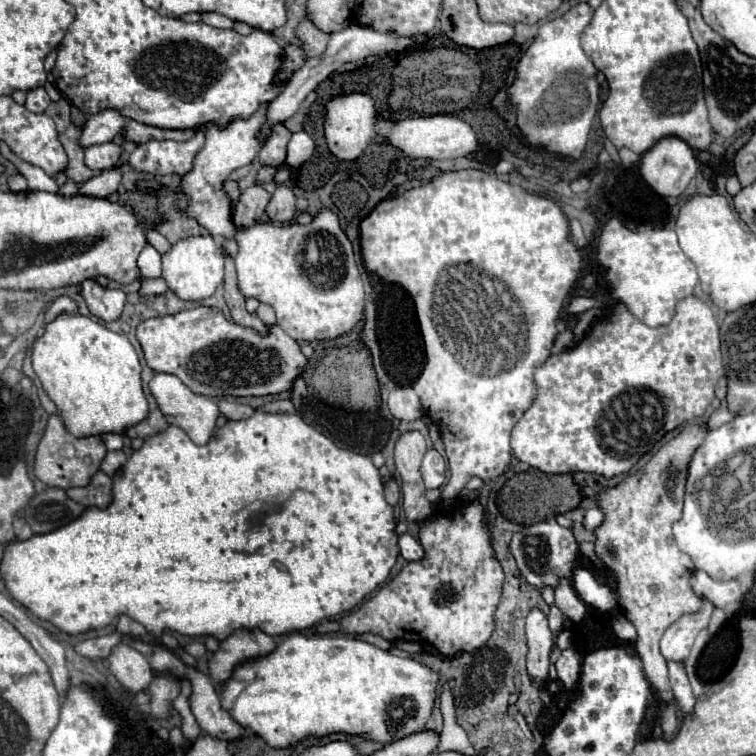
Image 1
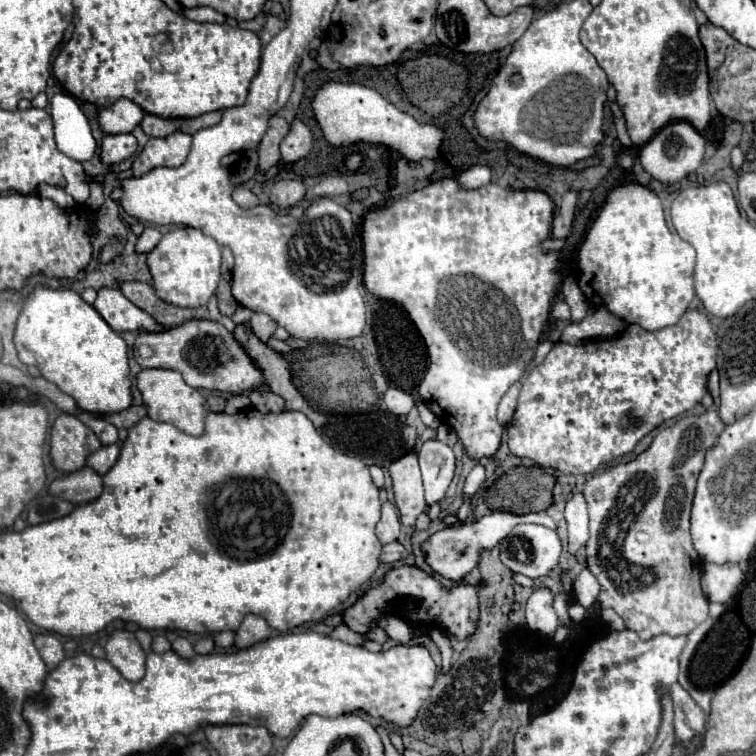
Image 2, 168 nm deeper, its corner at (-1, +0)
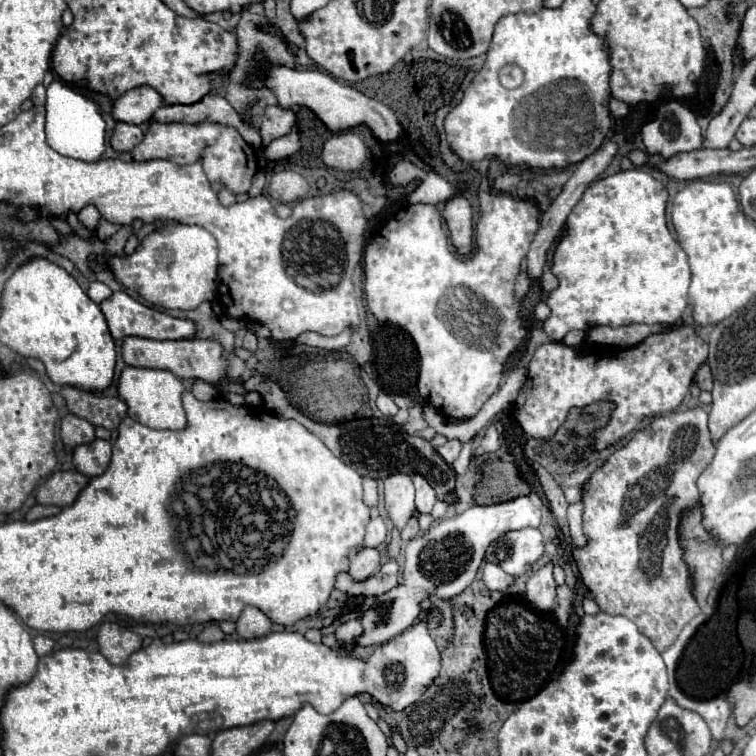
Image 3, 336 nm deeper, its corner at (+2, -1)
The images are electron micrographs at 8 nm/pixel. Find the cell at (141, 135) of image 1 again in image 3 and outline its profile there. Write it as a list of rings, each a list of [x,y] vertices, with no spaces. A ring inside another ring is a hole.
[[[207,95],[195,105],[163,105],[153,113],[157,123],[219,123],[235,127],[251,147],[261,147],[261,135],[255,127],[245,125],[241,115],[221,95]]]

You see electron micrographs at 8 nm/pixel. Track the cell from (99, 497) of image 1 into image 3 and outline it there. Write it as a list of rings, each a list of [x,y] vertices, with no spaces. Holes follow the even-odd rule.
[[[57,471],[37,489],[37,503],[41,505],[73,505],[77,495],[87,487],[89,477],[79,471]]]

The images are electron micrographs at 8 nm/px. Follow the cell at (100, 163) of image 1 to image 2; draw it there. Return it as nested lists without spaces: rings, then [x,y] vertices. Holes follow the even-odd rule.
[[[106,134],[102,140],[102,162],[118,164],[130,158],[138,148],[138,142],[132,134]]]

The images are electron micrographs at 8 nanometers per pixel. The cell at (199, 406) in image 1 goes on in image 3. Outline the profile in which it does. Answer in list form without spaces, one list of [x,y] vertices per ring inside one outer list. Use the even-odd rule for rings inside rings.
[[[125,367],[121,373],[117,391],[129,405],[131,419],[135,419],[151,429],[185,429],[187,427],[187,415],[185,415],[183,403],[181,403],[185,385],[171,371]]]

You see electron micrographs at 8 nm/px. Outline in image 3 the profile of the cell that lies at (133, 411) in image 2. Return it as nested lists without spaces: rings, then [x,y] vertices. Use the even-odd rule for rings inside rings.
[[[63,387],[61,397],[73,415],[89,421],[93,427],[105,427],[113,431],[119,427],[121,419],[127,417],[127,403],[117,397],[95,395],[75,387]]]

